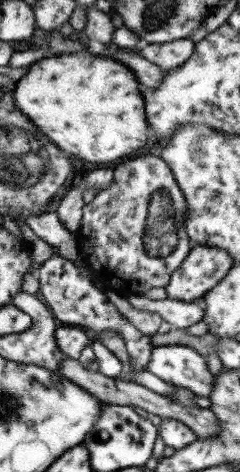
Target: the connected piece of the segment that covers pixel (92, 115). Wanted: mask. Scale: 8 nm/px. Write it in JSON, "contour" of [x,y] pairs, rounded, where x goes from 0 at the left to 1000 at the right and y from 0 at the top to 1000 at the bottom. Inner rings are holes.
{"contour":[[[367,108],[267,112],[133,138],[71,172],[67,227],[258,320],[375,345],[454,347],[608,303],[617,256],[583,176],[525,138]]]}

